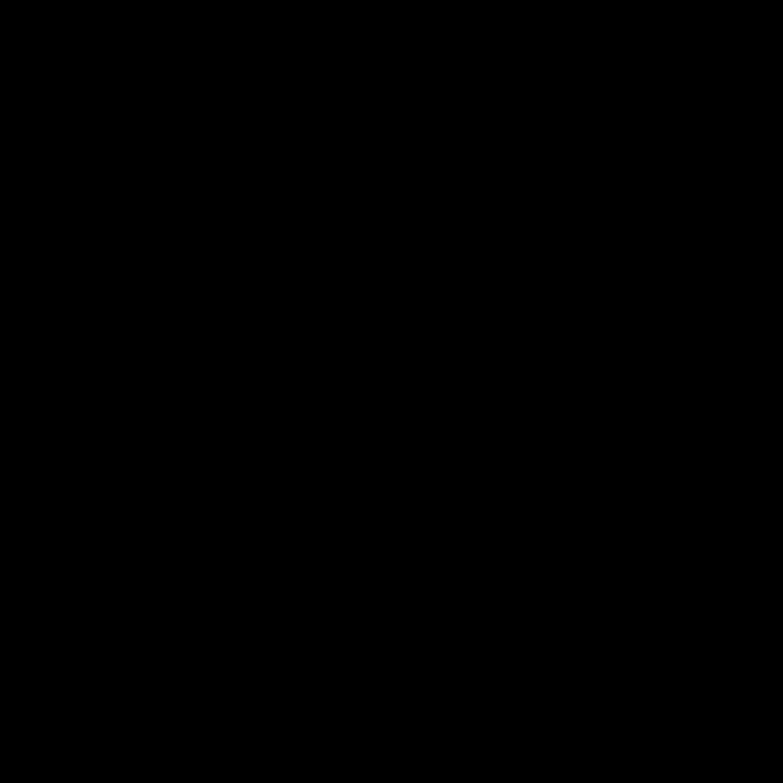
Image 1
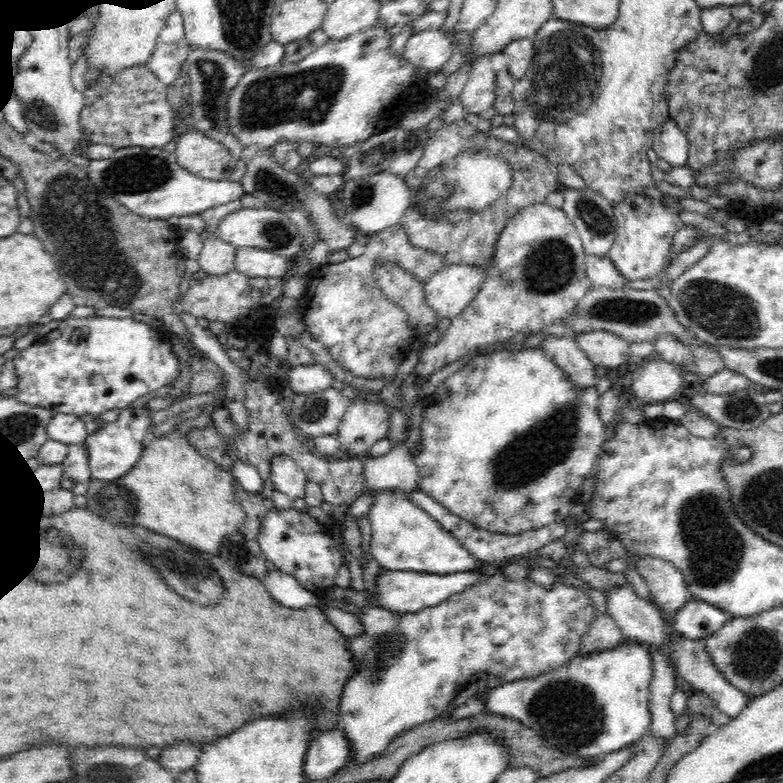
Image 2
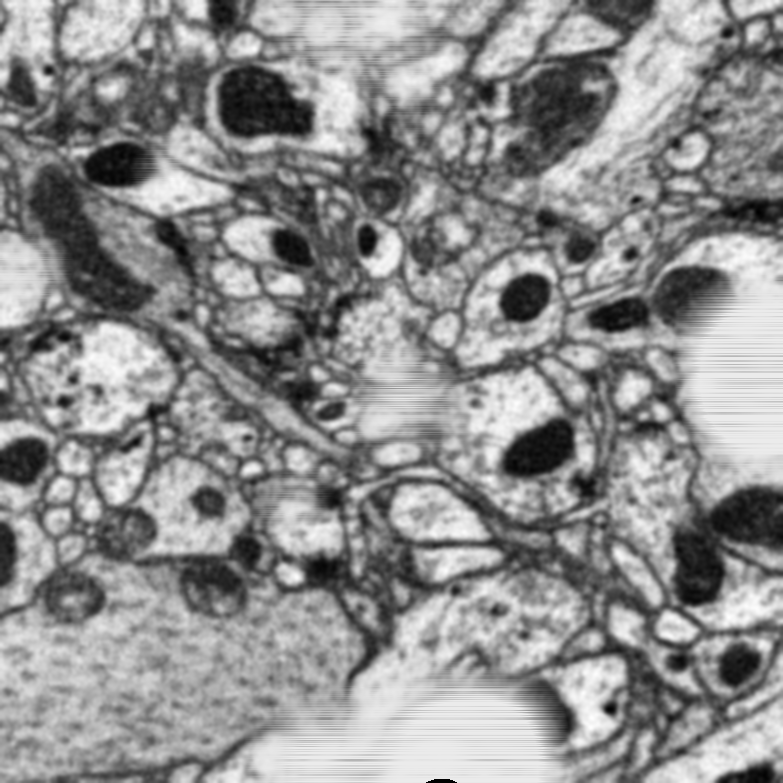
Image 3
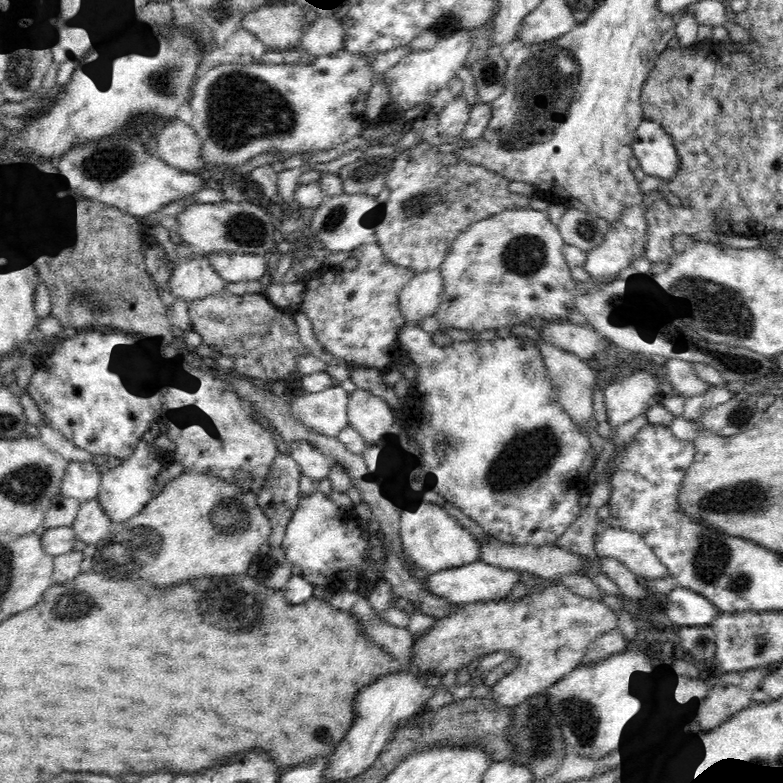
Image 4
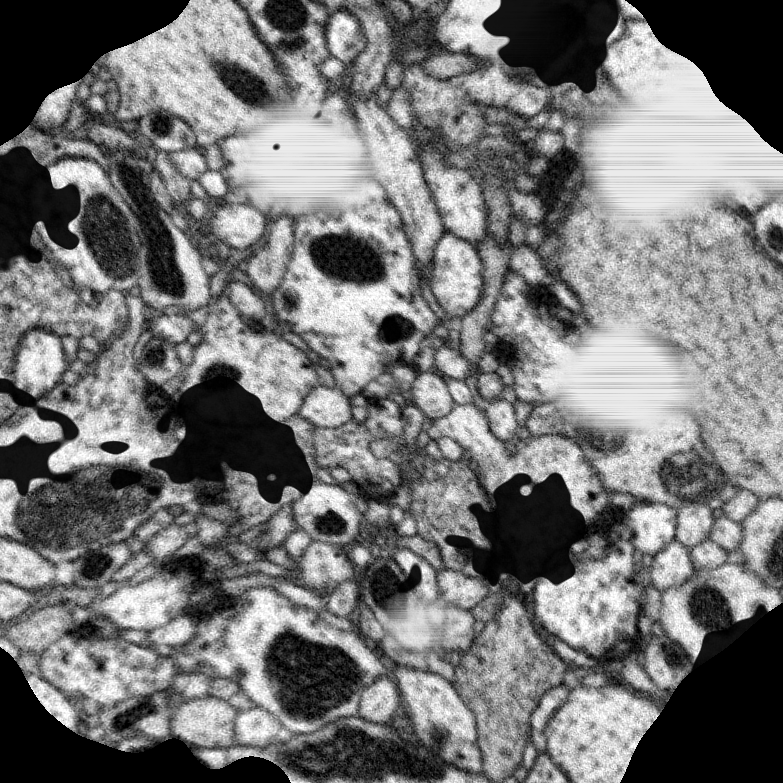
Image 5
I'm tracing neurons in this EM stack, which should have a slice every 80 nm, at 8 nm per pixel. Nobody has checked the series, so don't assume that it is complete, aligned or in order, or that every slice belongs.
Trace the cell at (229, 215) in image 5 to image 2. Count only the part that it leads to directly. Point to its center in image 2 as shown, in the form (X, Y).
(657, 382)

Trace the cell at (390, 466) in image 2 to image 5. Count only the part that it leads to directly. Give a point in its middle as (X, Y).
(452, 363)

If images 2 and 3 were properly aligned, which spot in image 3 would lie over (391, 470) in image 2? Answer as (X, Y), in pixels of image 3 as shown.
(413, 451)

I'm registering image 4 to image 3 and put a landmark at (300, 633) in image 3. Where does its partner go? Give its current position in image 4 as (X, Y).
(297, 648)

